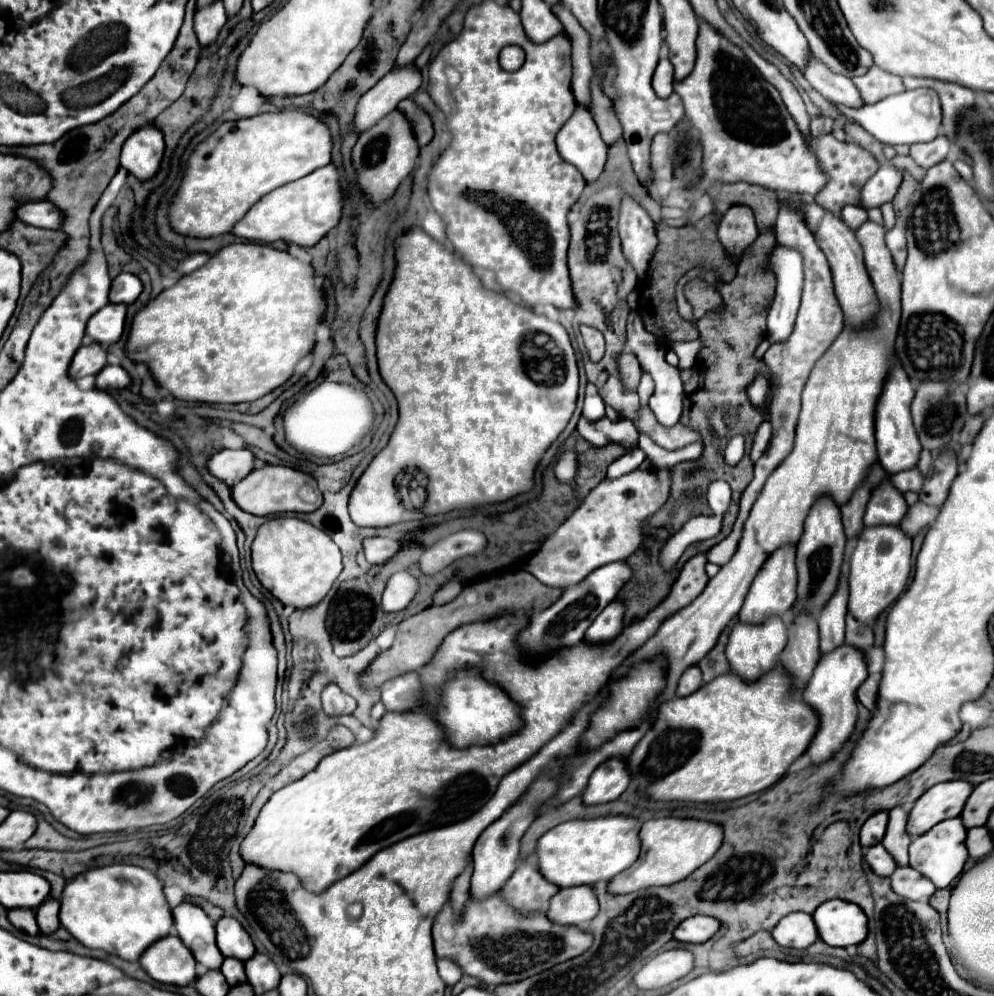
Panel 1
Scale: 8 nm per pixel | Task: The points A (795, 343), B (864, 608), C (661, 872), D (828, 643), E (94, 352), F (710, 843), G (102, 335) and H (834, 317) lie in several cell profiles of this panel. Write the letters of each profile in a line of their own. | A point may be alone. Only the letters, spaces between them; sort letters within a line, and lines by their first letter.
A H
B
C F
D
E
G

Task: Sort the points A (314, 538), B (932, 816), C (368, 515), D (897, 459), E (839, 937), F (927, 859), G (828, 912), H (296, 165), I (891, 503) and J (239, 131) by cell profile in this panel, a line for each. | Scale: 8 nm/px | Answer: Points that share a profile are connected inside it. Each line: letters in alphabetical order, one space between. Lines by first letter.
A
B
C
D
E G
F
H J
I

